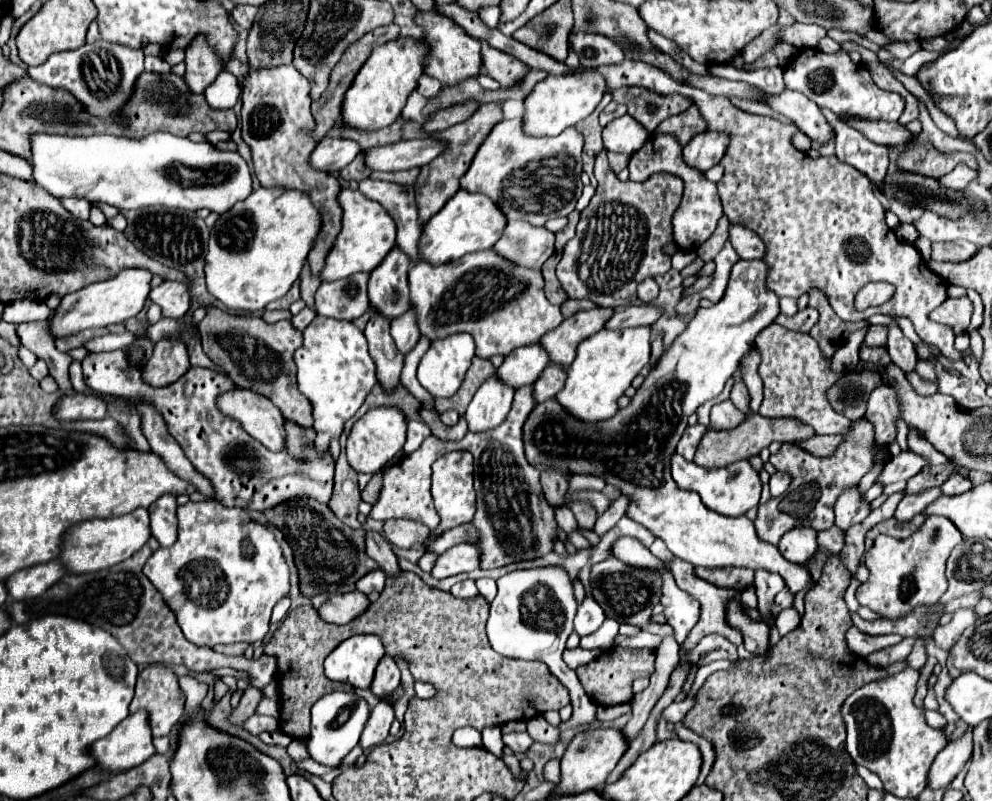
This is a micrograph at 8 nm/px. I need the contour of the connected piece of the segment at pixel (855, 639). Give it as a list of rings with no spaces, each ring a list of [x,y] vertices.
[[[851,626],[847,632],[847,646],[849,650],[853,650],[853,654],[857,656],[869,656],[875,650],[893,646],[897,642],[901,642],[903,638],[897,634],[885,634],[885,636],[869,636],[865,632],[861,632],[857,626]]]

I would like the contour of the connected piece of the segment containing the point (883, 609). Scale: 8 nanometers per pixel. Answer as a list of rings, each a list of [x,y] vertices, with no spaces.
[[[929,516],[925,524],[905,540],[893,536],[877,536],[871,550],[865,554],[865,566],[871,576],[857,588],[857,600],[861,606],[871,608],[883,620],[901,620],[919,606],[939,602],[947,590],[945,562],[951,550],[963,540],[953,522],[941,516]]]

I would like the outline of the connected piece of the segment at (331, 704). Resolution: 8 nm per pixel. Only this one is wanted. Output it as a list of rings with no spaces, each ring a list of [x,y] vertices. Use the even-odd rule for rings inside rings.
[[[335,690],[321,696],[311,708],[311,734],[307,740],[307,750],[311,758],[327,766],[339,766],[341,760],[357,746],[369,716],[371,716],[371,710],[367,700],[357,696],[355,692]]]

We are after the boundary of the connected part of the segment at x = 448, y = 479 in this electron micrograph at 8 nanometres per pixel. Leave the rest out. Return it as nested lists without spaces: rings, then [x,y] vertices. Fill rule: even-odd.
[[[453,451],[437,458],[432,465],[431,494],[435,508],[441,516],[441,524],[435,532],[431,532],[429,540],[439,536],[441,532],[455,528],[459,524],[471,522],[475,514],[475,490],[473,490],[474,458],[468,451]]]

